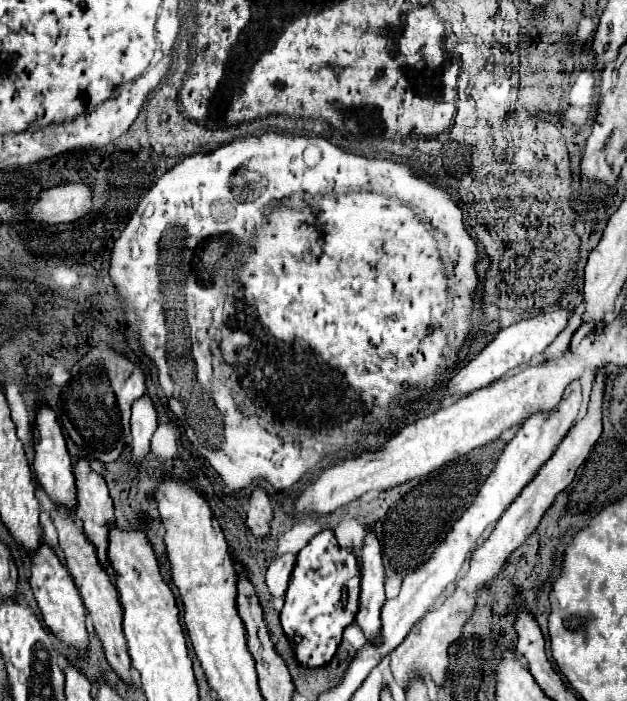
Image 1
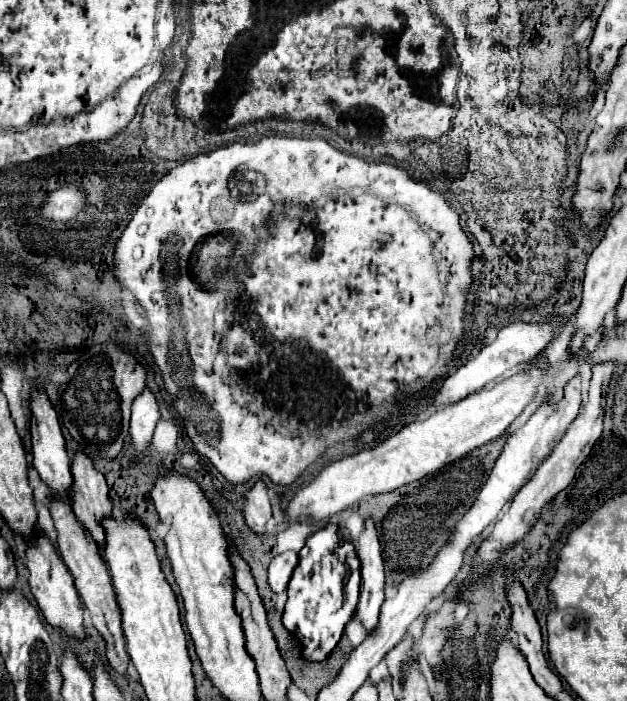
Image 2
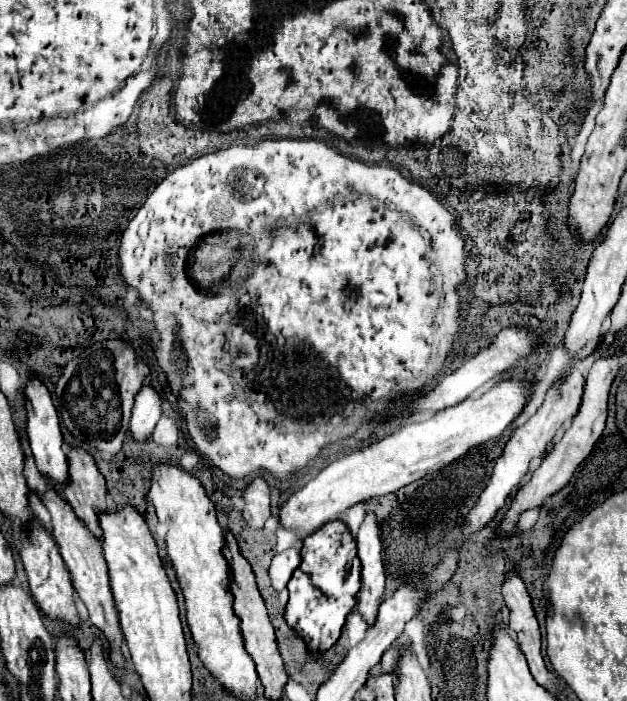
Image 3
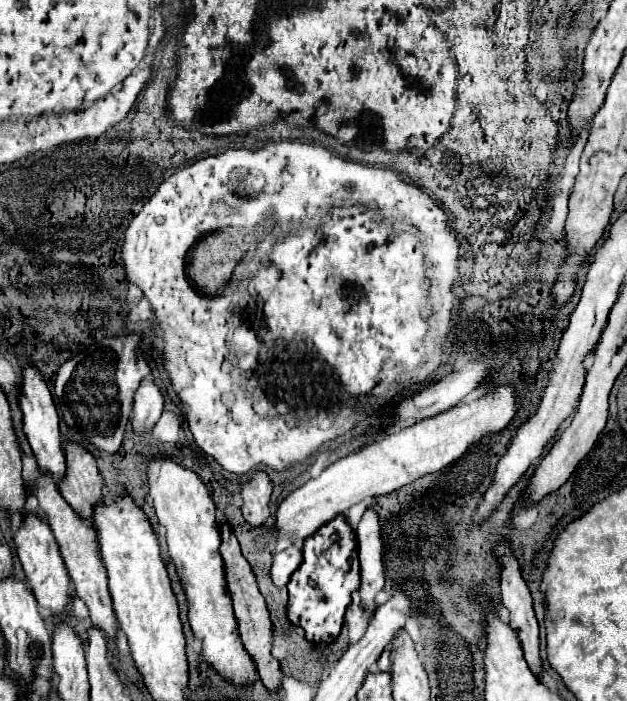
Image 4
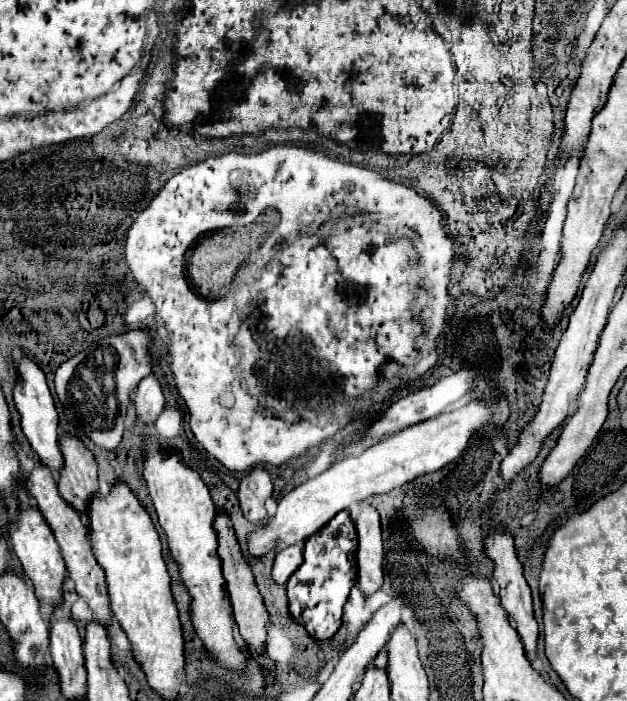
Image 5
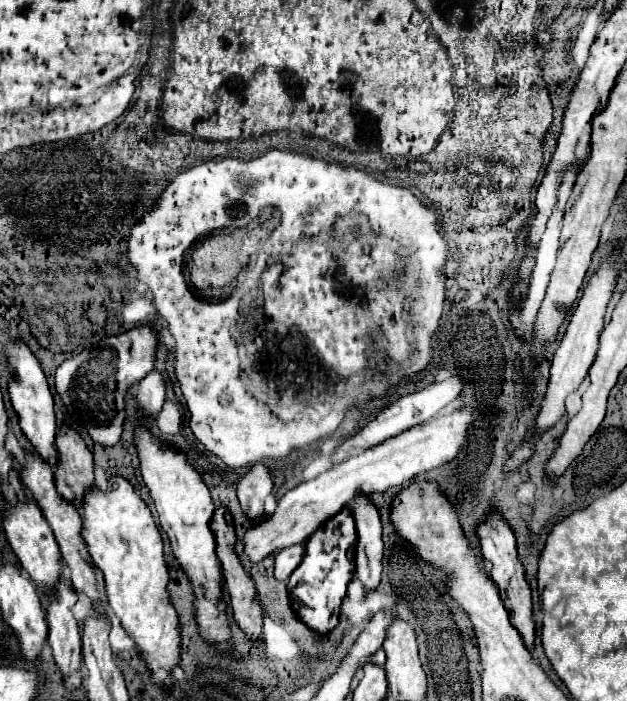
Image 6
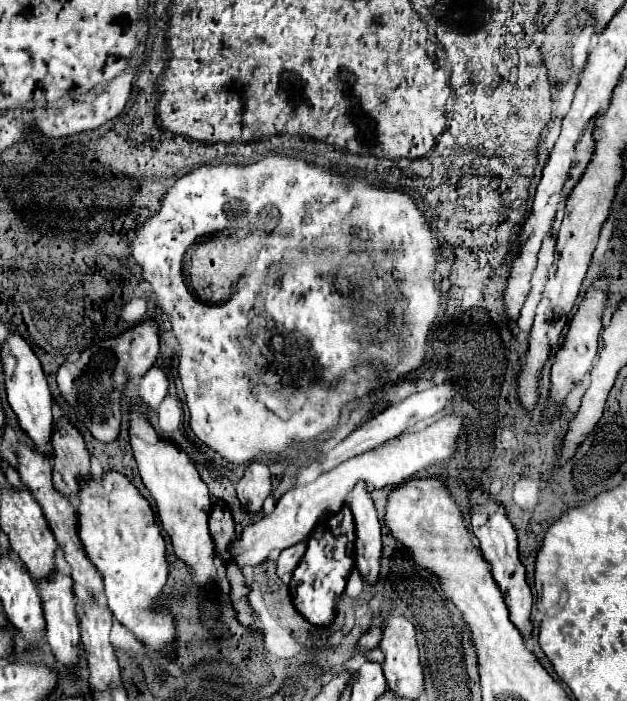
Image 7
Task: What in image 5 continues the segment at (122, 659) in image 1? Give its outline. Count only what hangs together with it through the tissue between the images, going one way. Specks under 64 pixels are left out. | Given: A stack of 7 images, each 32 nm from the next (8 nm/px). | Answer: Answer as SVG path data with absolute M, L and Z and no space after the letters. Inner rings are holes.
M36 464L36 468L32 470L30 478L26 480L26 488L38 500L38 508L44 514L46 522L50 524L50 528L52 528L58 544L60 544L60 552L62 552L62 558L66 562L68 574L70 574L70 578L74 582L76 594L86 598L86 602L88 602L88 606L92 610L92 620L104 624L106 628L110 628L112 612L110 612L110 604L108 604L106 576L104 576L104 570L100 568L100 564L96 564L96 558L92 556L88 526L84 526L82 516L58 494L58 488L56 488L56 482L54 482L54 474L46 466Z

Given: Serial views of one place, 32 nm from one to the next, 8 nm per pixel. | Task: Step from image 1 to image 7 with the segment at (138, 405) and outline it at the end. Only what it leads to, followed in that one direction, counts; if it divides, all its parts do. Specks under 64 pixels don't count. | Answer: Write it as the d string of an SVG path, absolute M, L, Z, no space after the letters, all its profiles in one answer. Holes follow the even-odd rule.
M156 364L156 366L152 366L152 368L146 372L146 376L140 380L140 390L138 390L138 394L140 394L142 402L144 402L150 410L158 410L158 406L160 406L160 402L164 400L166 392L168 392L166 374L164 374L162 366Z

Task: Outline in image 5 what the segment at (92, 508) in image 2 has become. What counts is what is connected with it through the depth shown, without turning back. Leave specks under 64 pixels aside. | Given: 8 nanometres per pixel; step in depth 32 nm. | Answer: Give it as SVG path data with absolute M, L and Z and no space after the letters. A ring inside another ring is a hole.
M60 436L60 450L64 454L64 470L58 478L58 492L72 508L86 514L92 496L98 494L96 460L92 452L72 436Z

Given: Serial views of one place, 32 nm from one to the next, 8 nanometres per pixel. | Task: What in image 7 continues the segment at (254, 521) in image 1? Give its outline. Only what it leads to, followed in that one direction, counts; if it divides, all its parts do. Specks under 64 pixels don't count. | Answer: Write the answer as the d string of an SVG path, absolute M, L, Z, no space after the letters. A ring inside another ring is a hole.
M254 462L246 468L244 476L236 484L238 500L248 512L260 512L266 496L272 490L270 482L270 470L262 462Z

